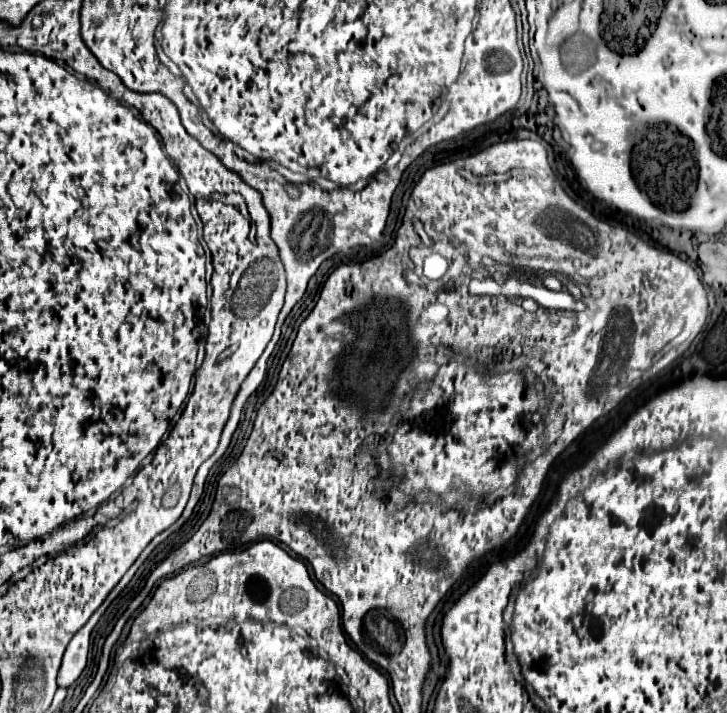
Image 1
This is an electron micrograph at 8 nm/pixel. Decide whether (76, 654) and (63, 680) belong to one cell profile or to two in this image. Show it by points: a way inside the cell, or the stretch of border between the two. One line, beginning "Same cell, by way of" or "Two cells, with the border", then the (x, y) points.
Same cell, by way of (68, 665)

